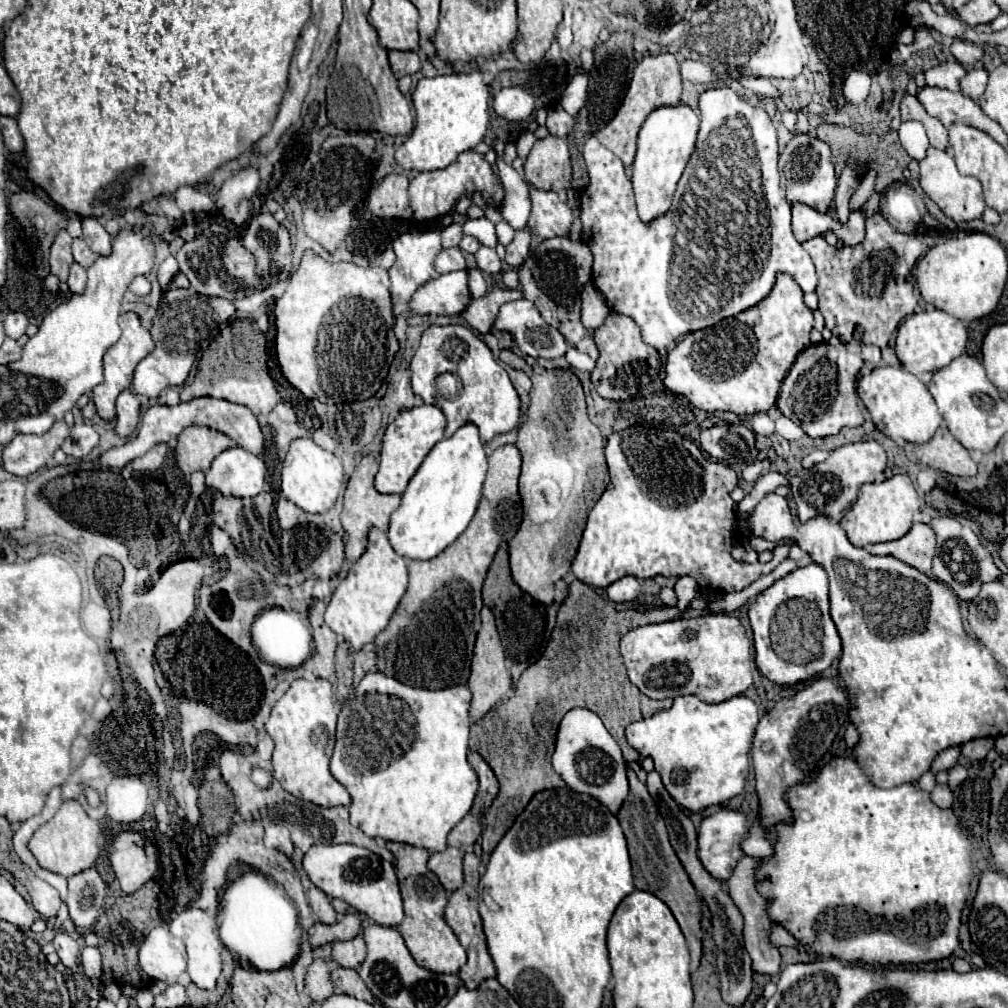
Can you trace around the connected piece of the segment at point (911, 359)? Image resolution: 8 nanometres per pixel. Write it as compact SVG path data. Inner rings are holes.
M925 310L919 314L907 316L897 332L897 358L903 368L915 376L923 372L937 372L943 366L951 364L965 352L967 346L967 328L961 320L949 316L943 310Z

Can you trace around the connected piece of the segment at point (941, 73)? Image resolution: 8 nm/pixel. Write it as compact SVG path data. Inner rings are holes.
M943 62L943 64L935 66L935 68L925 70L925 80L927 80L927 86L961 92L959 80L965 74L967 74L967 70L959 62Z

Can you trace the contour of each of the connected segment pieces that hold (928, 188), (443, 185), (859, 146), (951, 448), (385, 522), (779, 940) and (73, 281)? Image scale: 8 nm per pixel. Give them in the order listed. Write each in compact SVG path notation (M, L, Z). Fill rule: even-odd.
M929 146L925 160L921 160L919 164L921 164L921 178L919 178L921 188L941 208L941 212L945 216L949 216L955 222L963 222L963 220L969 222L969 220L981 218L981 214L985 210L981 182L973 176L959 174L955 160L945 150L937 150L937 148Z
M467 150L451 166L447 166L443 170L433 170L433 172L419 172L413 178L413 190L409 188L413 216L421 222L445 216L447 212L451 212L451 208L457 204L457 200L461 196L469 196L475 190L483 192L483 198L489 206L497 208L499 202L503 200L503 186L501 186L499 178L495 176L491 164L485 162L483 154L477 154L475 150Z
M819 124L817 126L817 136L827 142L831 146L831 154L833 154L833 164L835 164L835 172L837 176L841 174L841 170L845 166L851 168L861 168L863 172L857 172L859 178L863 178L869 168L873 168L879 178L877 178L877 188L879 192L883 192L889 184L903 180L903 168L911 162L911 156L901 148L897 132L887 132L885 136L877 136L877 134L857 134L851 128L845 126L837 126L837 124Z
M941 426L925 444L907 442L905 456L915 464L931 466L953 476L971 478L977 474L977 464L971 460L969 450L951 436L947 426Z
M363 456L363 460L359 462L357 470L351 474L349 482L347 482L347 490L345 490L345 506L343 506L343 514L341 514L341 524L347 532L347 540L345 540L345 558L349 562L357 562L367 546L367 534L373 526L387 530L389 526L389 516L393 510L399 508L401 504L401 496L399 494L381 494L375 490L373 486L373 478L377 474L377 460L373 456Z
M781 924L773 926L773 930L771 930L771 942L775 946L795 946L795 944L799 946L799 940L793 934L789 934Z
M73 264L69 280L67 280L69 290L73 294L81 294L85 290L85 282L87 282L87 270L83 266L79 266L79 264Z

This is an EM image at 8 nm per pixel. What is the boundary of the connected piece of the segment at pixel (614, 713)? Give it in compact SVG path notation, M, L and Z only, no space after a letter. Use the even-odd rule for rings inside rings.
M573 580L569 584L567 600L559 606L557 624L543 656L521 674L515 696L497 706L497 716L487 714L470 728L470 750L483 756L499 780L499 794L489 808L489 824L485 824L487 828L483 832L485 854L493 852L537 792L565 786L551 770L551 750L555 750L555 734L567 710L575 706L595 710L595 714L603 718L609 734L621 746L625 761L632 763L639 760L637 750L625 740L625 728L633 720L641 720L641 710L637 706L637 694L633 694L633 688L627 686L619 640L637 626L675 620L689 610L691 606L685 610L679 610L677 606L647 606L645 610L617 612L589 584L581 580Z

